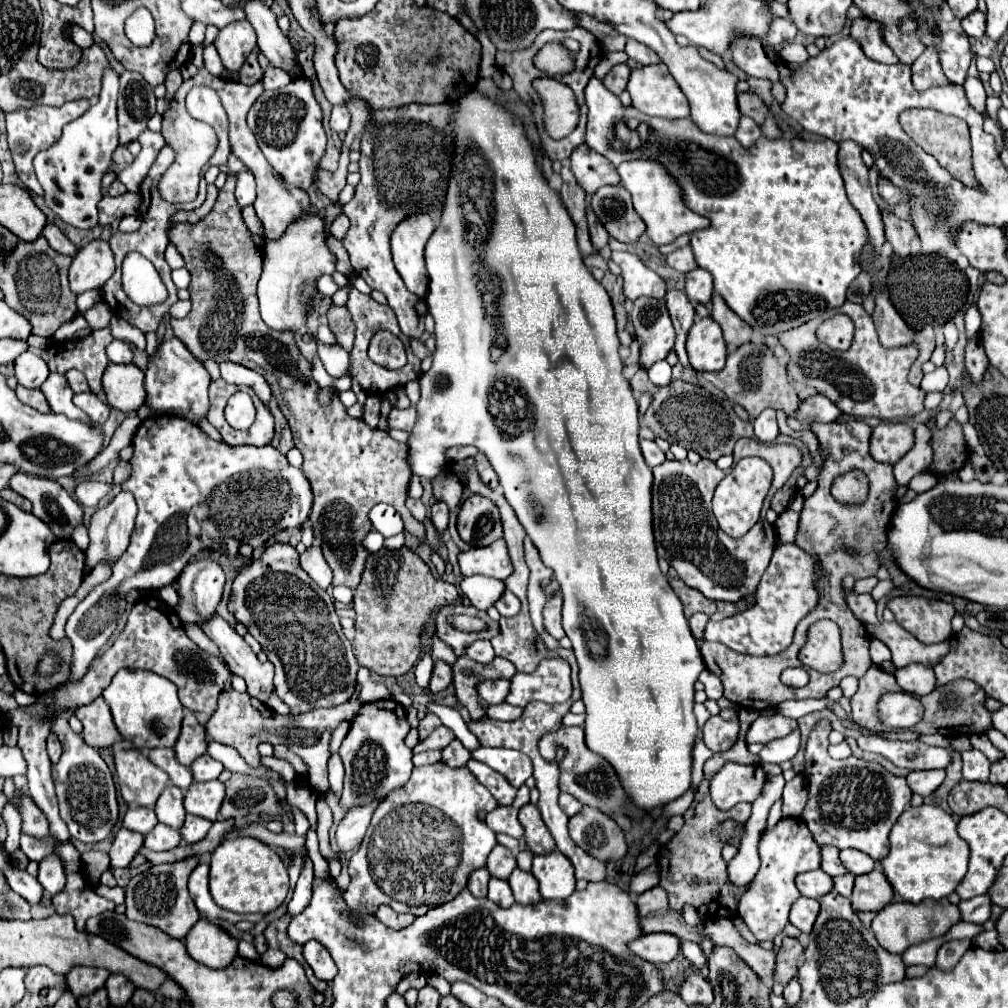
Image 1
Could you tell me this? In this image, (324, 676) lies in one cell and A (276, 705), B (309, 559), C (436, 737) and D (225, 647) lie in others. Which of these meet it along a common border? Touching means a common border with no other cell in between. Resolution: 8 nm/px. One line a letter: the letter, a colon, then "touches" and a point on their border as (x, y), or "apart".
A: touches (283, 701)
B: touches (308, 575)
C: apart
D: touches (274, 674)

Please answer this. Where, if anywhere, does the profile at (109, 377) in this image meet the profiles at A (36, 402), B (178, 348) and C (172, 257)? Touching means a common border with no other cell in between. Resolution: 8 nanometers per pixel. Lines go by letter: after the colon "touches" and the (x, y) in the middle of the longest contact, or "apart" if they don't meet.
A: apart
B: touches (145, 387)
C: apart

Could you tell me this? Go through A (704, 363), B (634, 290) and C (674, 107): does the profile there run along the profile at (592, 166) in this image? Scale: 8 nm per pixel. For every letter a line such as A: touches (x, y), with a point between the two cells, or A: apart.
A: apart
B: apart
C: apart

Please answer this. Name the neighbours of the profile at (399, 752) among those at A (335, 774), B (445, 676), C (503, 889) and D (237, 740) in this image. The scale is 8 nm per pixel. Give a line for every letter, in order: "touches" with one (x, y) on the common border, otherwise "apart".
A: touches (344, 772)
B: apart
C: apart
D: touches (356, 711)

